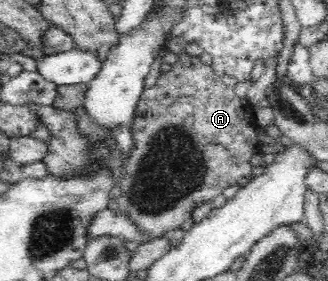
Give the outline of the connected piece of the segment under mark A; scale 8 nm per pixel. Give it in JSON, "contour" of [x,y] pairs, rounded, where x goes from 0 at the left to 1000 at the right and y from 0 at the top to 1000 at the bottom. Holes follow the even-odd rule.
{"contour":[[[515,128],[506,146],[503,174],[540,192],[546,214],[515,256],[485,260],[473,306],[430,331],[396,466],[412,520],[375,569],[375,616],[363,637],[360,747],[384,762],[433,826],[473,843],[549,811],[595,740],[643,722],[692,662],[729,655],[729,633],[765,630],[765,562],[802,548],[796,463],[784,459],[768,381],[716,338],[710,310],[686,306],[677,278],[640,235],[619,231],[607,203],[567,192],[570,160],[552,132]],[[674,591],[686,591],[680,626],[668,619],[680,605]]]}

